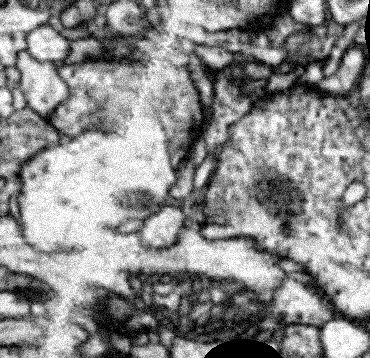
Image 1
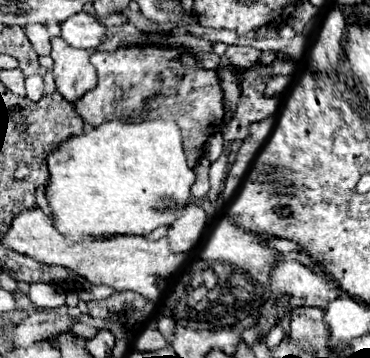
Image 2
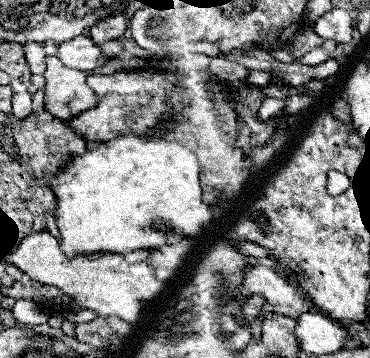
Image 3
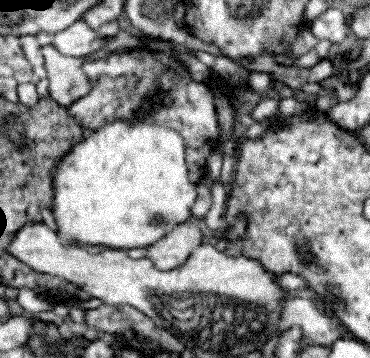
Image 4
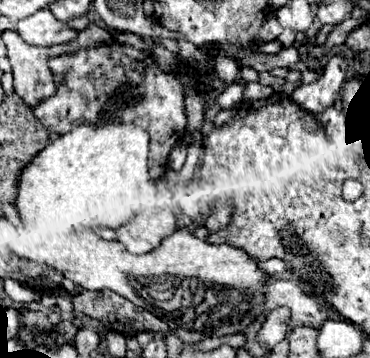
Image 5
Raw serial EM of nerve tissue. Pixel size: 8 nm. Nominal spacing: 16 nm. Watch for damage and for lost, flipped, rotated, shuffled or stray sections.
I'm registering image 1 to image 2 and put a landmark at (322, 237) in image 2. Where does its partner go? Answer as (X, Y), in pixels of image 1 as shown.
(316, 256)

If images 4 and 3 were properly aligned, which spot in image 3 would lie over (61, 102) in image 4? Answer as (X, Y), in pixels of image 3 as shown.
(57, 115)

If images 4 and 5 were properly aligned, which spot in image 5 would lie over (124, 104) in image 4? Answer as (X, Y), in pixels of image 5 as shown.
(92, 106)

